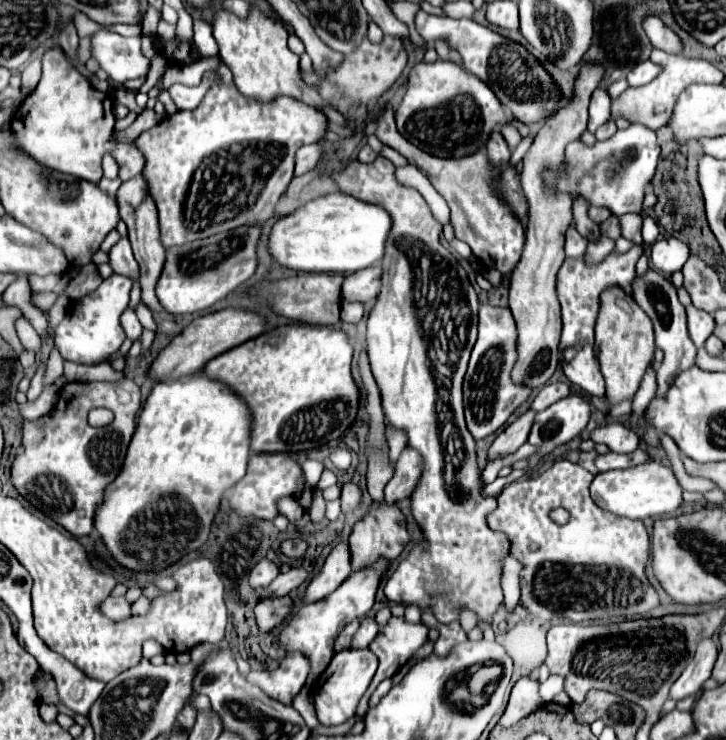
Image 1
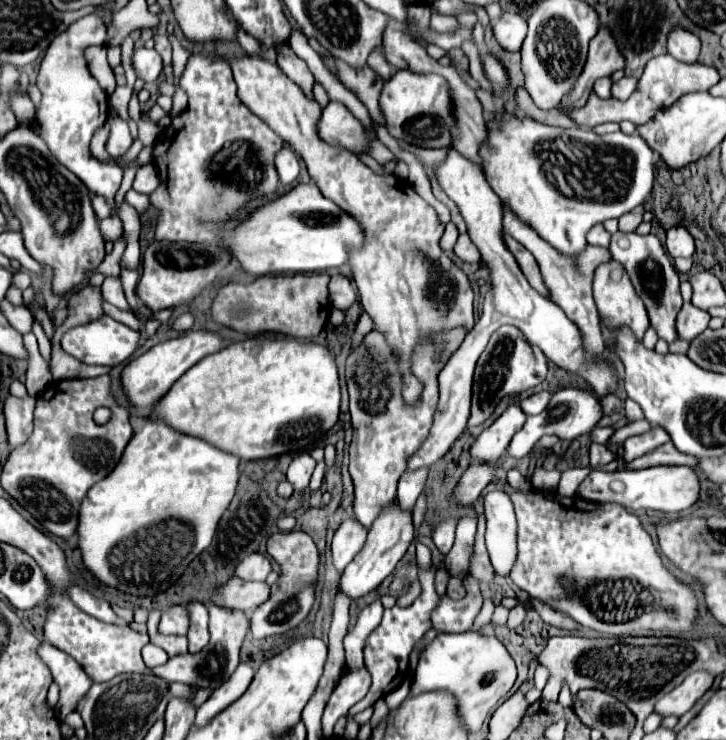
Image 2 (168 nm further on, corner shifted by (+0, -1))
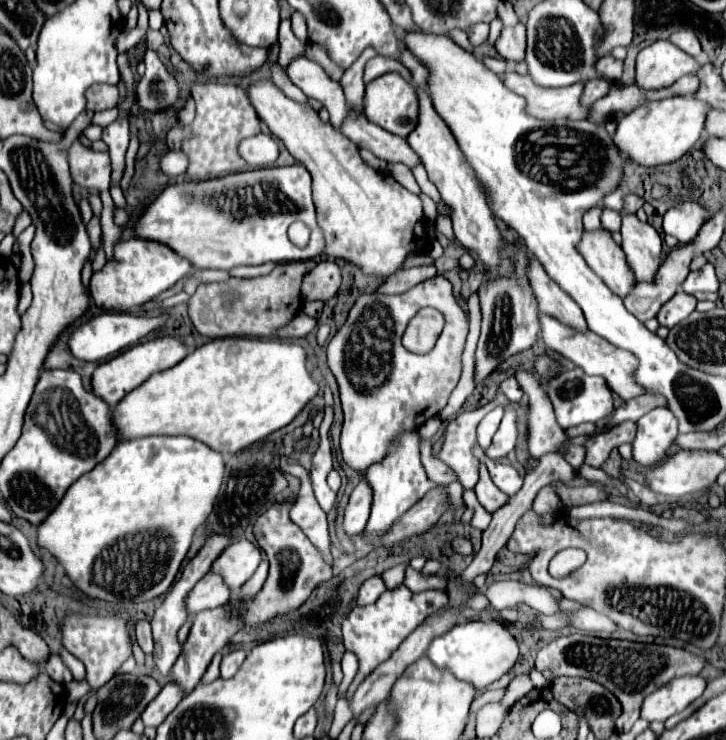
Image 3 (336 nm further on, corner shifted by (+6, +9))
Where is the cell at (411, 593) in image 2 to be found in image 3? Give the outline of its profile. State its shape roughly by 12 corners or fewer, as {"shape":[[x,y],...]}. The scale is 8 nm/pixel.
{"shape":[[412,566],[406,568],[404,586],[412,592],[430,588],[444,590],[440,574],[422,576]]}

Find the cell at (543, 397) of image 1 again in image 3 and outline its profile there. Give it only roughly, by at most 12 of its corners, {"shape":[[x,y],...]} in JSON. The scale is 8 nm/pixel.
{"shape":[[506,378],[500,384],[512,402],[520,402],[524,390],[516,378]]}

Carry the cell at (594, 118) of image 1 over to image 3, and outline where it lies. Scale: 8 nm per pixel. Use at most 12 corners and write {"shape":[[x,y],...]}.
{"shape":[[612,54],[596,62],[600,78],[618,80],[622,74],[622,62]]}

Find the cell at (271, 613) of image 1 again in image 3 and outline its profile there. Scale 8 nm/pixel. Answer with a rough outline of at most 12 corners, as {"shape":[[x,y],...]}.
{"shape":[[290,500],[254,524],[270,560],[244,626],[300,608],[332,578],[290,520]]}

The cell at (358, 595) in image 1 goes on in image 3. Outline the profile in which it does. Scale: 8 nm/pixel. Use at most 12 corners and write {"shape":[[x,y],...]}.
{"shape":[[418,432],[368,468],[372,512],[362,540],[386,534],[436,486],[420,464]]}

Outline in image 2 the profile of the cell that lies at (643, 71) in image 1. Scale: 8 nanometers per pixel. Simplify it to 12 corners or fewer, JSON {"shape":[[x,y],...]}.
{"shape":[[624,76],[612,84],[612,98],[626,100],[634,92],[636,78]]}

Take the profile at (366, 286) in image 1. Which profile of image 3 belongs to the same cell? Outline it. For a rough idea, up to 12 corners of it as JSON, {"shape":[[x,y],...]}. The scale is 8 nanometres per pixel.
{"shape":[[318,262],[304,278],[304,300],[330,300],[342,274],[336,262]]}

